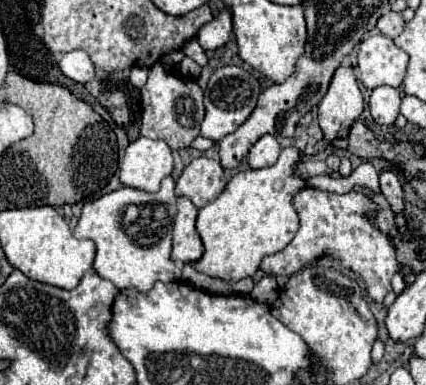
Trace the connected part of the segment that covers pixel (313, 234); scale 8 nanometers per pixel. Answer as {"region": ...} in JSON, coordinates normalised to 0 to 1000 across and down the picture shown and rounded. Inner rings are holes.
{"region":[[[714,488],[690,509],[690,535],[704,561],[704,597],[662,655],[624,665],[610,696],[638,717],[685,717],[737,670],[775,660],[793,670],[803,691],[840,706],[859,732],[869,774],[897,784],[920,753],[915,732],[934,701],[934,681],[911,618],[859,566],[859,556],[883,545],[883,530],[845,499],[817,499],[798,509],[746,488]]]}

